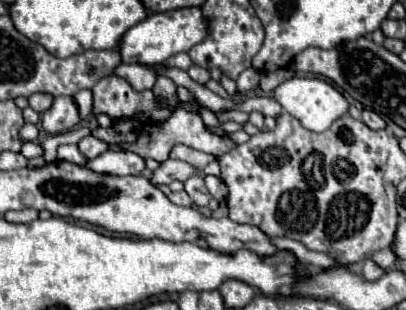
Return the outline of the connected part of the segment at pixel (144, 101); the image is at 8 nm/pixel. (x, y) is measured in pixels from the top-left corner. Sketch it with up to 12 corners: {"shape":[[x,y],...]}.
{"shape":[[120,76],[102,78],[92,88],[94,114],[114,120],[142,112],[142,120],[162,122],[150,90],[136,92]]}

